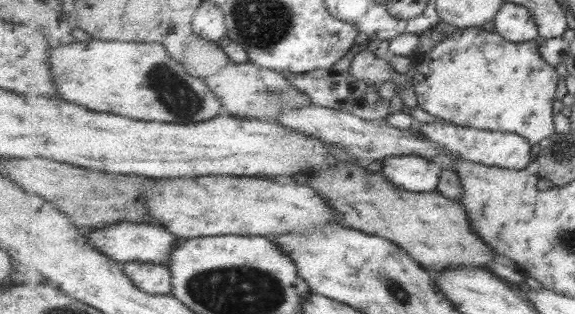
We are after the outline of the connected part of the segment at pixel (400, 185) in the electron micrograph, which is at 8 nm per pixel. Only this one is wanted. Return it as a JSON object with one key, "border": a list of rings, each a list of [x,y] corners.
{"border":[[[422,155],[390,156],[380,160],[382,162],[381,173],[390,179],[398,189],[415,193],[429,193],[436,191],[441,182],[443,166],[433,160],[424,158]]]}

